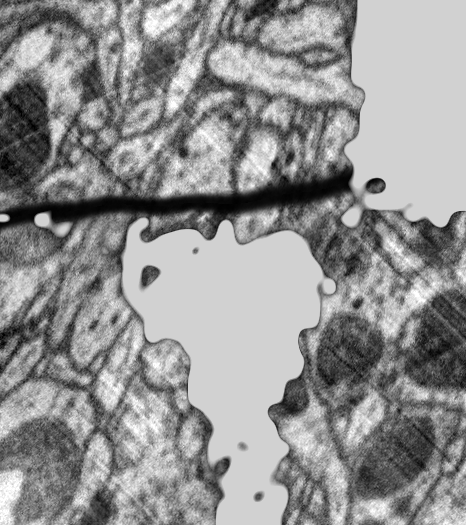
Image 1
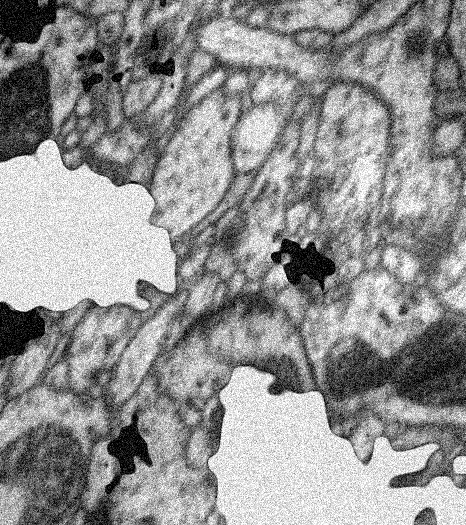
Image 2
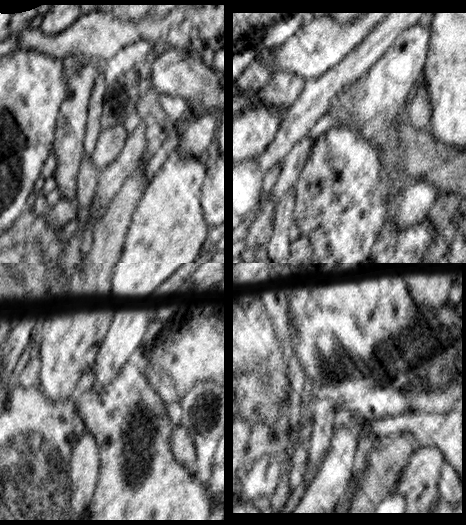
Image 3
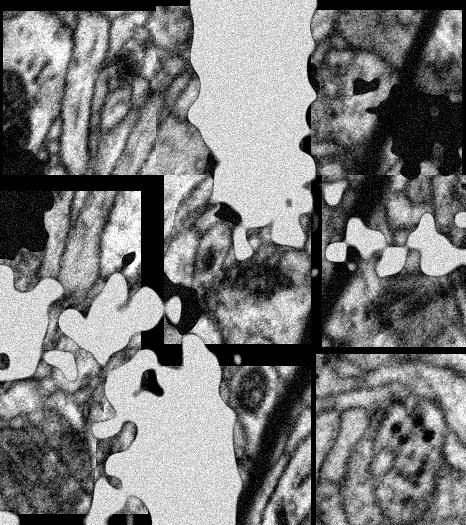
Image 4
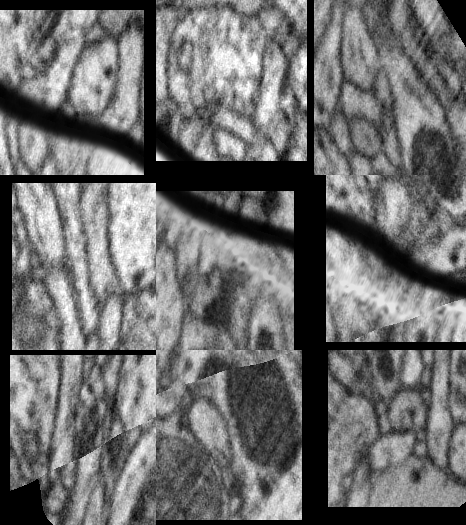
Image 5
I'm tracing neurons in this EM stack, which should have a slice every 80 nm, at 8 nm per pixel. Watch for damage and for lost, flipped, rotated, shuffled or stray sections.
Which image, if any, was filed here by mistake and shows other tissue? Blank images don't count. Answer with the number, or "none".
none

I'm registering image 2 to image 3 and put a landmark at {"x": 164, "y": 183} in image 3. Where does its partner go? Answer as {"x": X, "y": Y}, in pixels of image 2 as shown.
{"x": 193, "y": 130}

